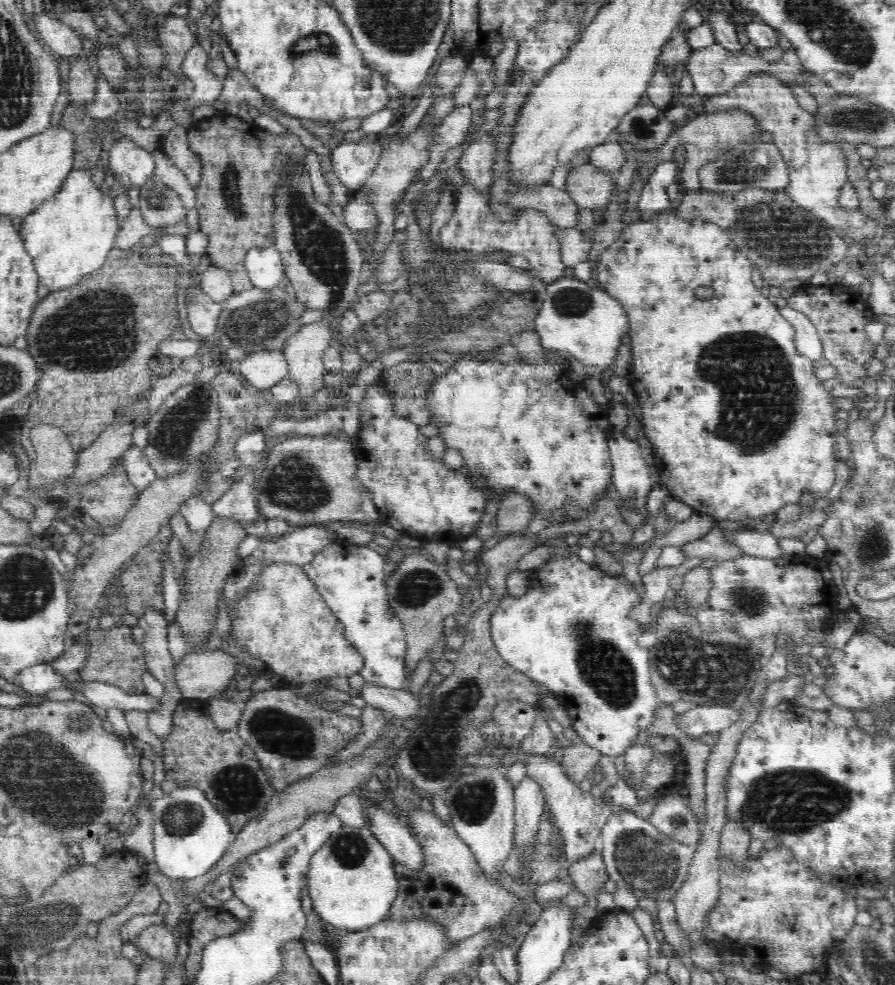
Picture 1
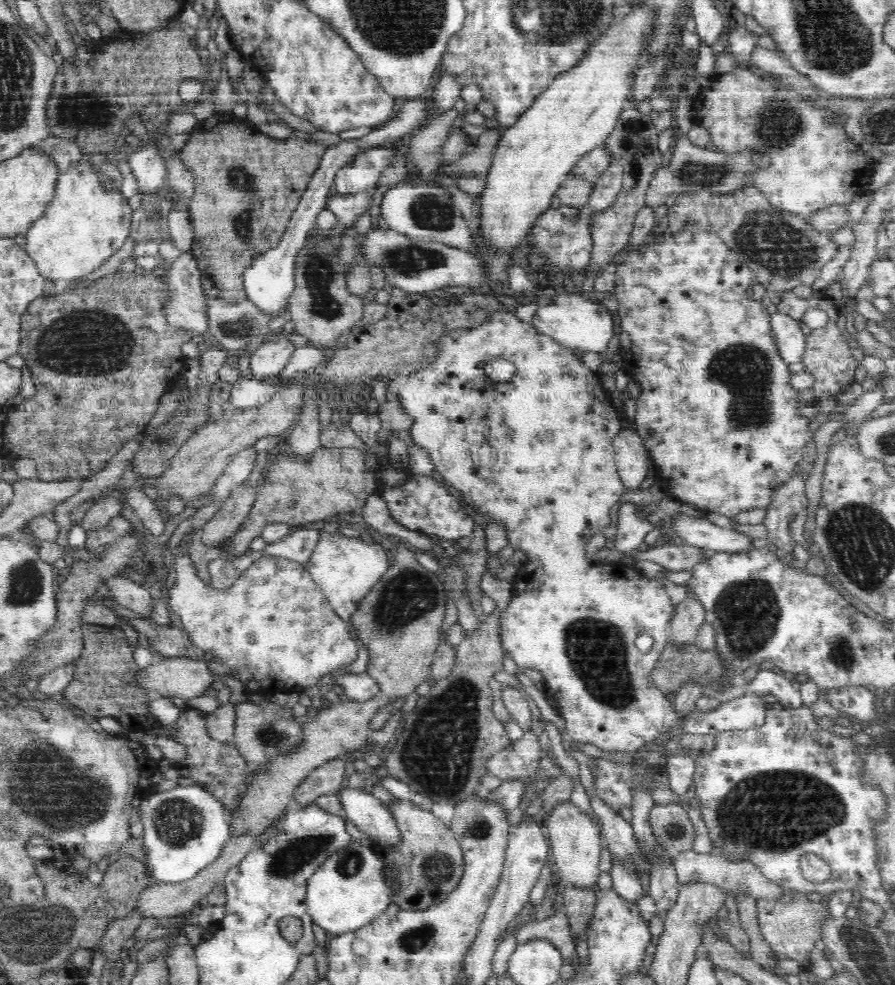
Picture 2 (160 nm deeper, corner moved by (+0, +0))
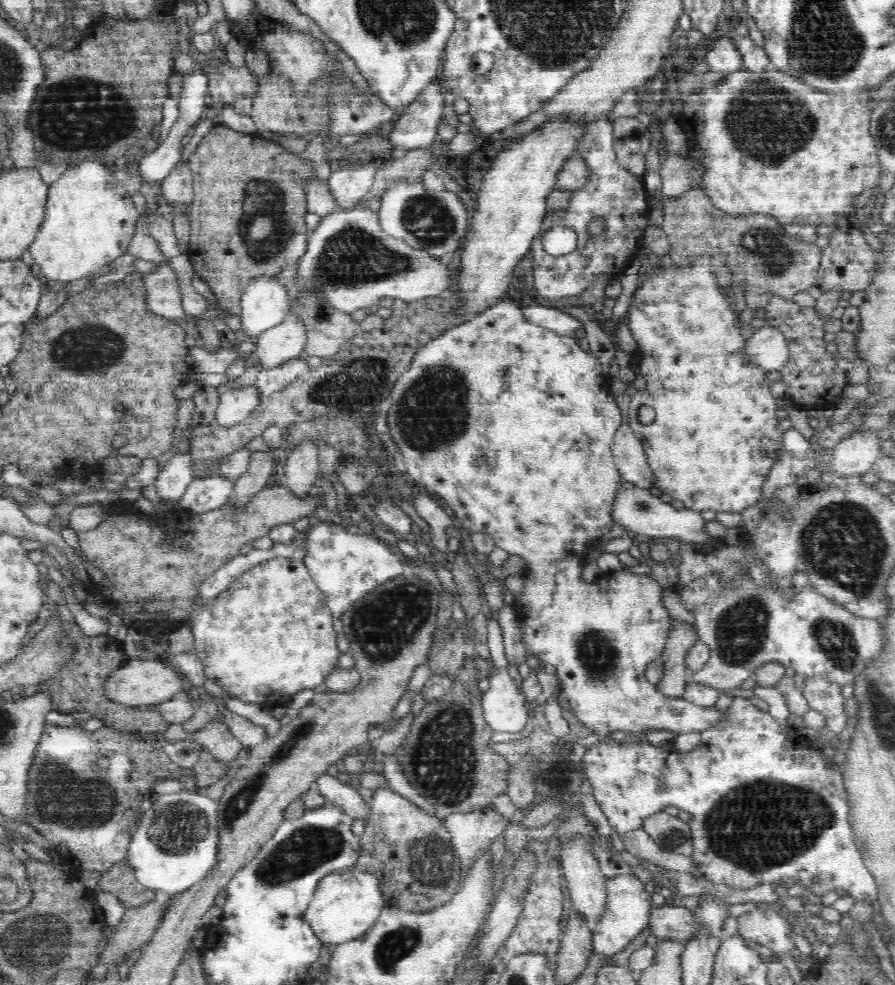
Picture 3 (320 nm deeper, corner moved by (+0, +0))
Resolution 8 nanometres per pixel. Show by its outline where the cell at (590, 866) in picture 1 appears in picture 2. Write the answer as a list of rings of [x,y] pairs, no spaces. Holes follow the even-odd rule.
[[[566,884],[564,889],[564,906],[563,909],[567,914],[567,919],[570,925],[571,935],[574,937],[580,936],[588,931],[589,922],[595,911],[595,903],[598,900],[596,891],[593,888],[574,888]]]

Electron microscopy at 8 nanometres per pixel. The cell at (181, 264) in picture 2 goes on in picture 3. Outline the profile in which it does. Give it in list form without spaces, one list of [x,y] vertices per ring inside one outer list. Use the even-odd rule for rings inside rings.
[[[160,265],[150,274],[143,276],[143,284],[148,291],[150,310],[171,322],[188,320],[191,316],[185,312],[180,294],[179,281],[176,273],[168,265]]]

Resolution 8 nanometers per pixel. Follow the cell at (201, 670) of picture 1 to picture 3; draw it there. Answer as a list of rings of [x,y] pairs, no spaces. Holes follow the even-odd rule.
[[[157,658],[149,660],[130,660],[124,666],[115,670],[114,675],[106,680],[106,690],[110,698],[113,698],[118,704],[157,705],[162,701],[168,701],[174,698],[174,695],[180,695],[182,690],[182,678],[174,672],[172,666],[164,666],[158,662]]]

